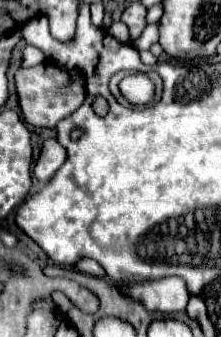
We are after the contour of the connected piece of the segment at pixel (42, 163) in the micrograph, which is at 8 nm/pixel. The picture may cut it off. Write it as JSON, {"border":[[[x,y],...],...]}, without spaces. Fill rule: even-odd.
{"border":[[[48,138],[42,144],[40,156],[33,167],[33,175],[38,178],[38,182],[46,182],[64,164],[64,160],[66,160],[66,150],[58,144],[56,138]]]}

